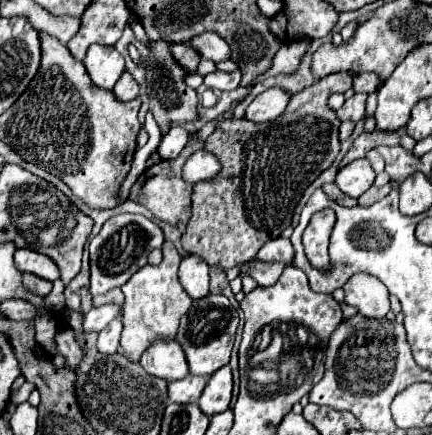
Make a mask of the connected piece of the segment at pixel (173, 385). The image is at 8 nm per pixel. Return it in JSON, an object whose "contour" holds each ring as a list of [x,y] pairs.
{"contour":[[[185,376],[181,380],[169,382],[169,400],[175,404],[191,404],[197,402],[207,380],[203,376]]]}

